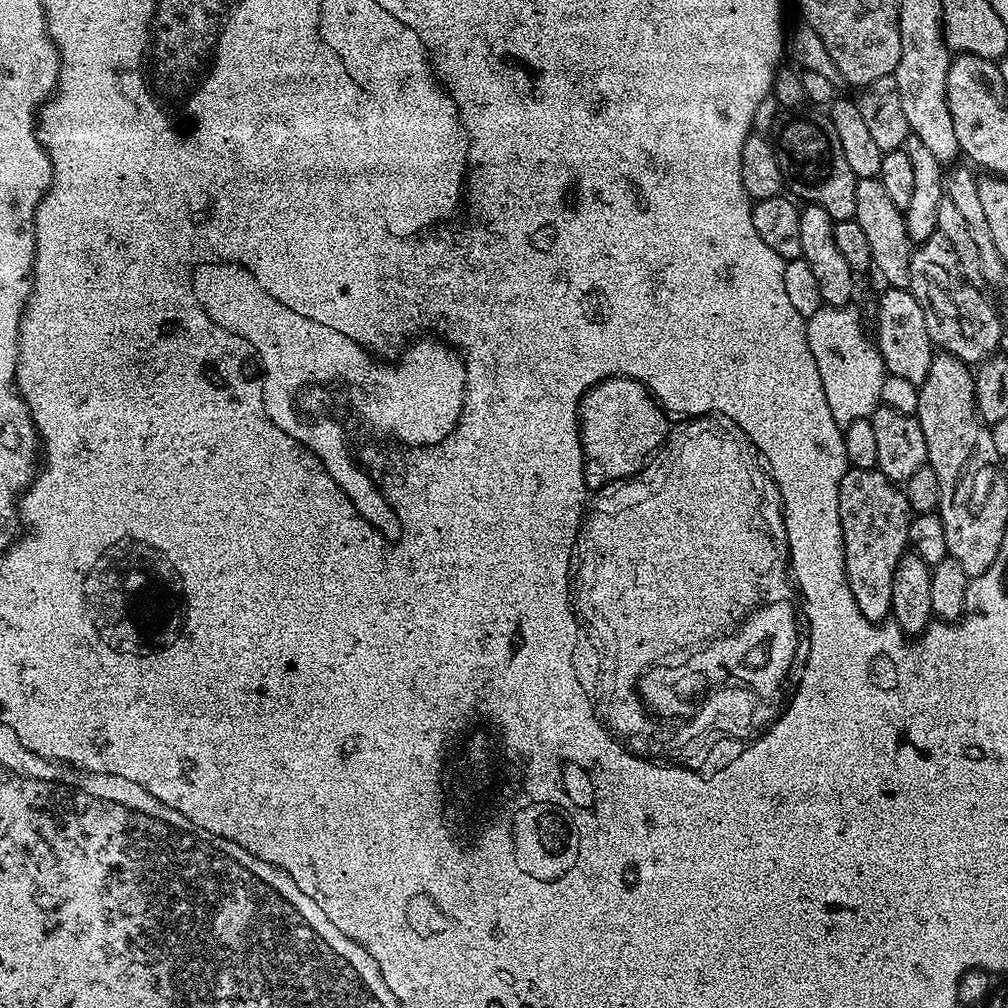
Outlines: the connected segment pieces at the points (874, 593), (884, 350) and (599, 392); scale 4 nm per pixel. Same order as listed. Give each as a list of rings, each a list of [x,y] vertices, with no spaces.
[[[849,467],[838,490],[838,514],[842,522],[844,561],[850,594],[854,594],[854,602],[858,602],[858,610],[862,610],[866,619],[873,622],[887,621],[892,610],[894,570],[909,547],[908,531],[914,513],[908,504],[908,496],[903,487],[887,480],[876,468]]]
[[[885,287],[883,291],[876,304],[875,345],[880,349],[887,375],[906,378],[906,382],[920,385],[926,374],[930,374],[930,362],[934,355],[934,345],[926,330],[922,306],[918,306],[914,294],[907,288]]]
[[[627,378],[602,380],[580,398],[580,441],[585,457],[612,479],[623,482],[644,469],[660,451],[670,431],[669,417],[649,388]]]

